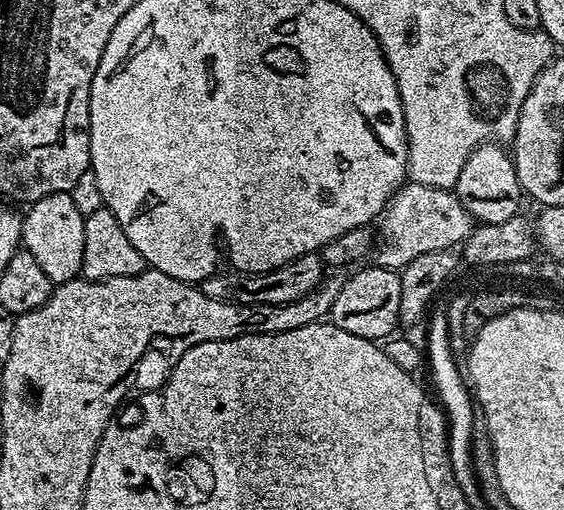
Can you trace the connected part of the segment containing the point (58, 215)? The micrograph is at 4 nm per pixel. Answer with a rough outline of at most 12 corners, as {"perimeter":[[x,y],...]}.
{"perimeter":[[68,191],[40,197],[21,246],[56,285],[77,279],[84,221]]}

